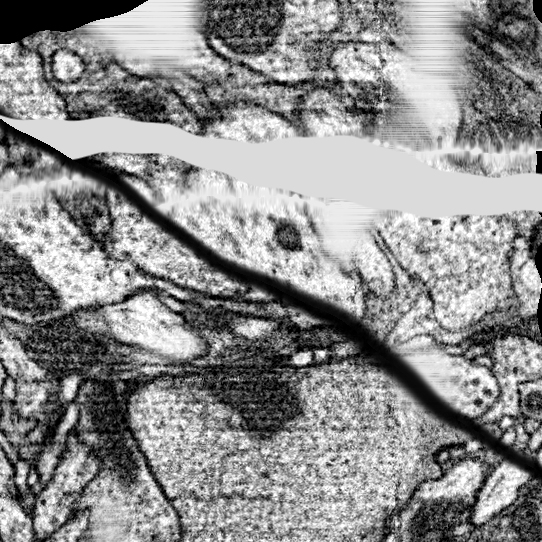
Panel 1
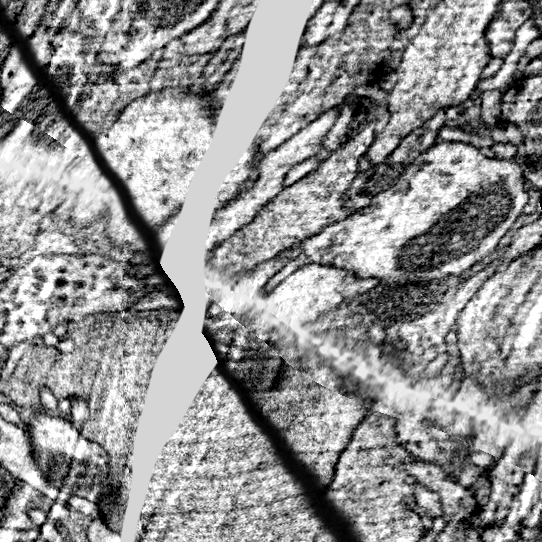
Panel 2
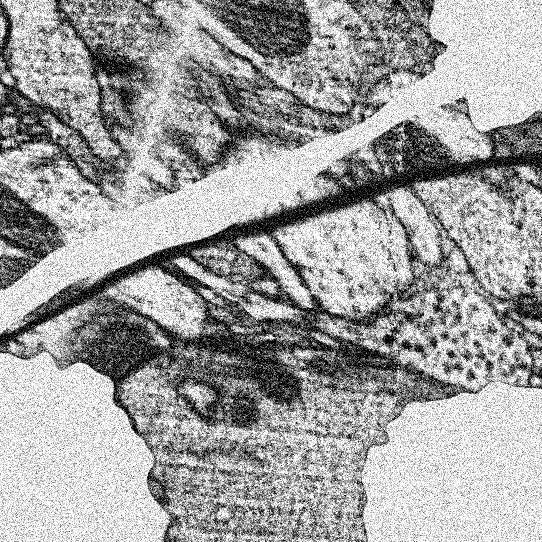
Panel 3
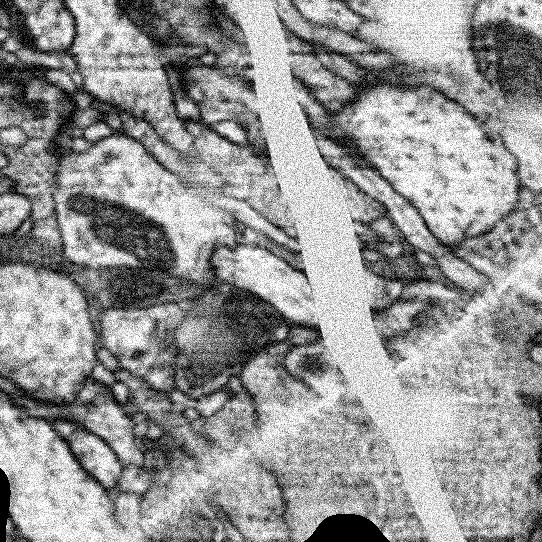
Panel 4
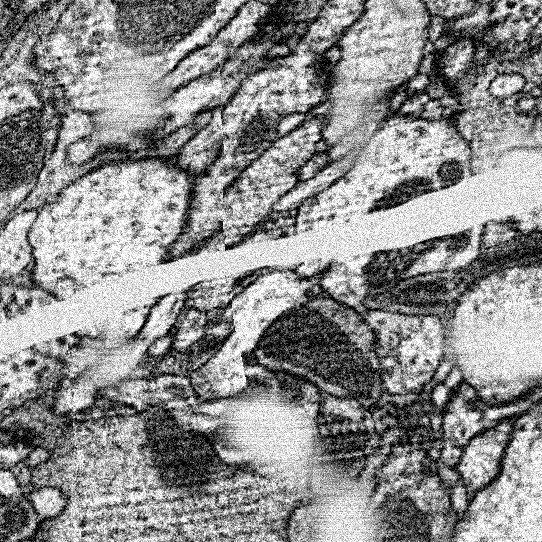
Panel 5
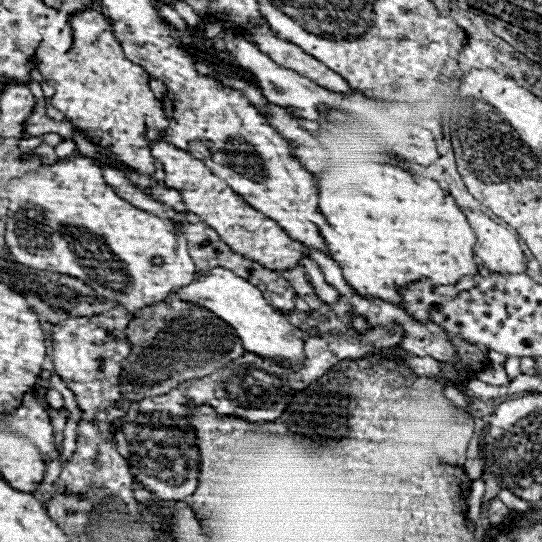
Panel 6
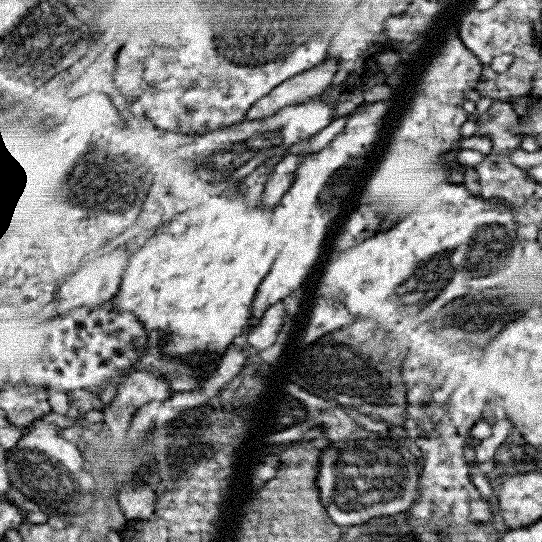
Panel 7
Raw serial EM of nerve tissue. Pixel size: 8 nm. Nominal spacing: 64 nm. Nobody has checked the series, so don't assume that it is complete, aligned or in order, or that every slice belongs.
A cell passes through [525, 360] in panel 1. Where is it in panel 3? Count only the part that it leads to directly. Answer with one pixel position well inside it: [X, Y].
[541, 357]

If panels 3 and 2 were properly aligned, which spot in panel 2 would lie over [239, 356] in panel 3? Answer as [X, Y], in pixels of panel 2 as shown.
[256, 383]

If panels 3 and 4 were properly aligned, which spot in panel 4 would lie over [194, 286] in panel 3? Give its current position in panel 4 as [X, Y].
[293, 262]

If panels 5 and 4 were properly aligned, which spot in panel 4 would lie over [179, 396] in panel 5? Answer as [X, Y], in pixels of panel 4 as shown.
[408, 306]

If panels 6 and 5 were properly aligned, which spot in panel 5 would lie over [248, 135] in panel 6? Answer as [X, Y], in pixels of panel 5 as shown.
[247, 105]

